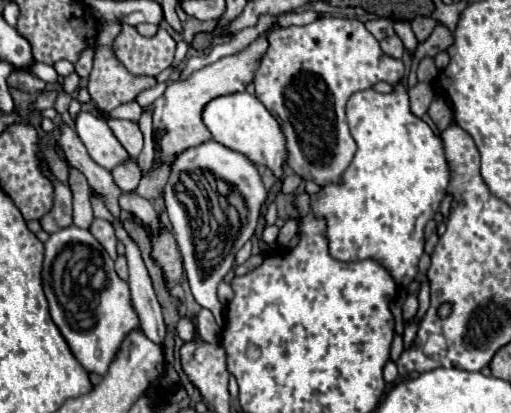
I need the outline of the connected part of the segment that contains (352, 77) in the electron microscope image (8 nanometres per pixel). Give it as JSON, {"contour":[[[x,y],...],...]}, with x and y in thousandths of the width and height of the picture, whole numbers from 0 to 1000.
{"contour":[[[632,39],[601,63],[566,63],[534,73],[526,77],[523,97],[526,97],[526,121],[519,126],[499,184],[499,228],[511,242],[511,252],[542,286],[550,315],[562,329],[562,363],[566,363],[562,397],[593,436],[613,436],[624,450],[663,446],[699,358],[675,291],[675,252],[683,232],[691,223],[726,213],[742,194],[753,194],[761,203],[781,199],[793,169],[789,150],[750,131],[742,102],[718,77],[718,68],[703,48],[683,48],[683,44]]]}

